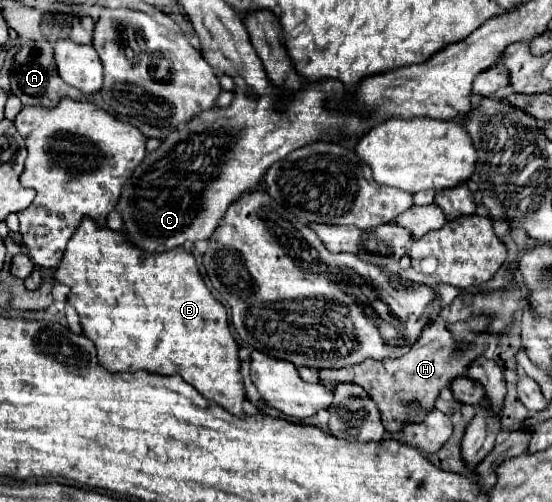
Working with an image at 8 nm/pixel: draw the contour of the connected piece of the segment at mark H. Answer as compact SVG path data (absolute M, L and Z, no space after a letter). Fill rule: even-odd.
M438 318L436 324L432 324L424 330L420 340L410 348L410 352L406 356L396 358L396 360L382 360L382 362L366 360L358 366L348 366L348 368L342 368L342 370L320 370L320 382L330 384L330 386L336 386L336 384L342 384L342 382L352 382L352 384L362 386L372 396L372 400L376 400L386 430L396 434L396 432L402 430L402 424L406 424L406 420L418 422L418 420L422 420L422 416L426 412L434 410L434 402L436 402L440 390L444 386L448 386L454 378L464 376L468 364L472 360L476 360L482 354L482 350L488 348L488 344L496 338L498 336L494 336L490 332L480 334L478 340L476 340L478 344L456 352L456 350L452 350L454 348L452 346L454 344L452 334L446 330L444 320ZM410 402L416 402L424 412L408 412L406 406Z

